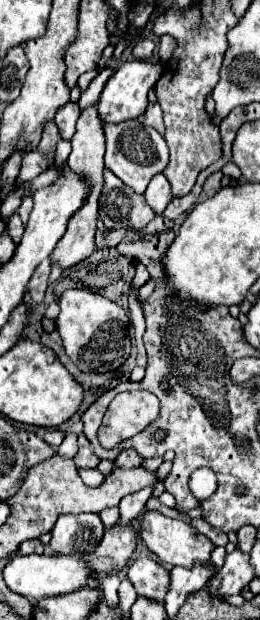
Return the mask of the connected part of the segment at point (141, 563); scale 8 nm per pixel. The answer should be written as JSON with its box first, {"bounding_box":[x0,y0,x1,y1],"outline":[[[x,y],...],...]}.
{"bounding_box":[127,556,169,600],"outline":[[[139,556],[129,564],[127,576],[135,586],[137,594],[165,600],[169,588],[169,570],[165,570],[159,562],[151,560],[149,556]]]}

